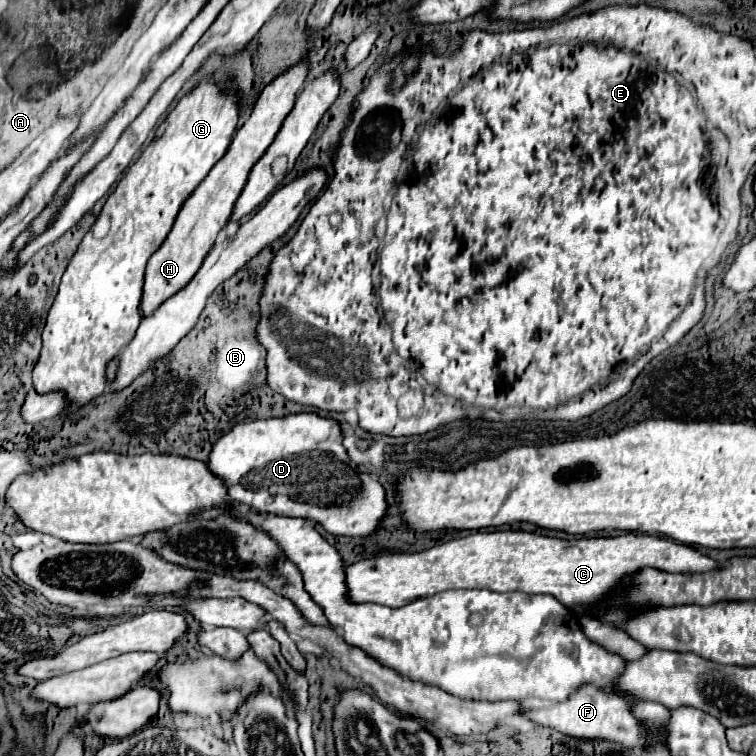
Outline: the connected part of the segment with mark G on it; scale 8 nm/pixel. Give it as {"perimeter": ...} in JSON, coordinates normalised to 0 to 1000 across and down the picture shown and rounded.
{"perimeter":[[[266,108],[224,148],[218,161],[208,169],[202,188],[189,198],[184,212],[176,220],[171,220],[165,233],[157,238],[155,249],[144,257],[131,282],[131,284],[142,283],[147,288],[144,310],[124,313],[120,300],[104,323],[99,339],[94,341],[81,368],[73,399],[65,410],[57,434],[57,463],[44,487],[44,511],[52,521],[83,516],[89,526],[97,532],[91,540],[97,545],[139,516],[142,479],[149,471],[155,471],[163,458],[173,452],[187,426],[184,402],[189,389],[189,362],[194,344],[205,331],[210,331],[210,325],[226,307],[229,294],[245,265],[255,257],[255,251],[271,238],[276,225],[300,201],[303,185],[313,167],[313,132],[316,130],[311,119],[292,119],[292,114],[282,108]]]}

